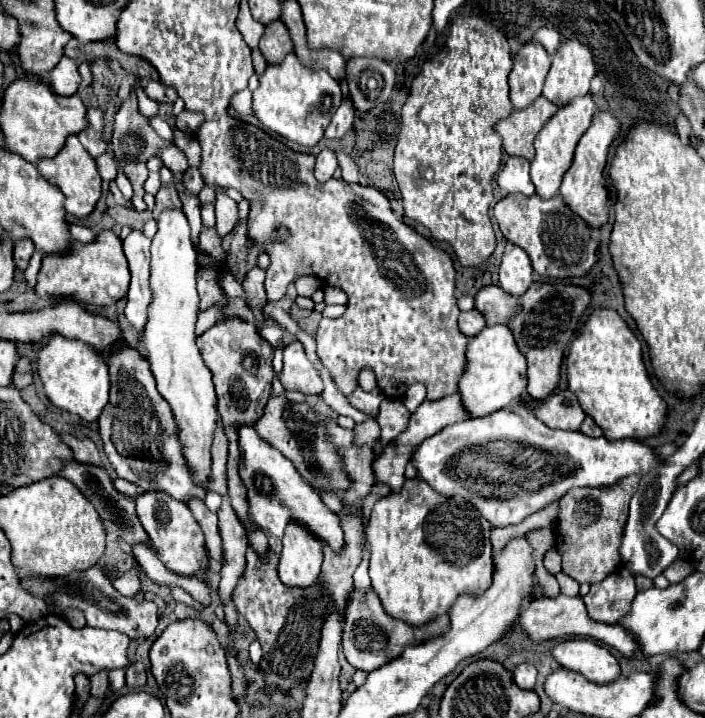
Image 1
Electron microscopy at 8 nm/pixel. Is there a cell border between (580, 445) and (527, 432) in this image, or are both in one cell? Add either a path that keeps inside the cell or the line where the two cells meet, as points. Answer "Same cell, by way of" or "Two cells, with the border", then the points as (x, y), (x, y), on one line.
Same cell, by way of (530, 435)

